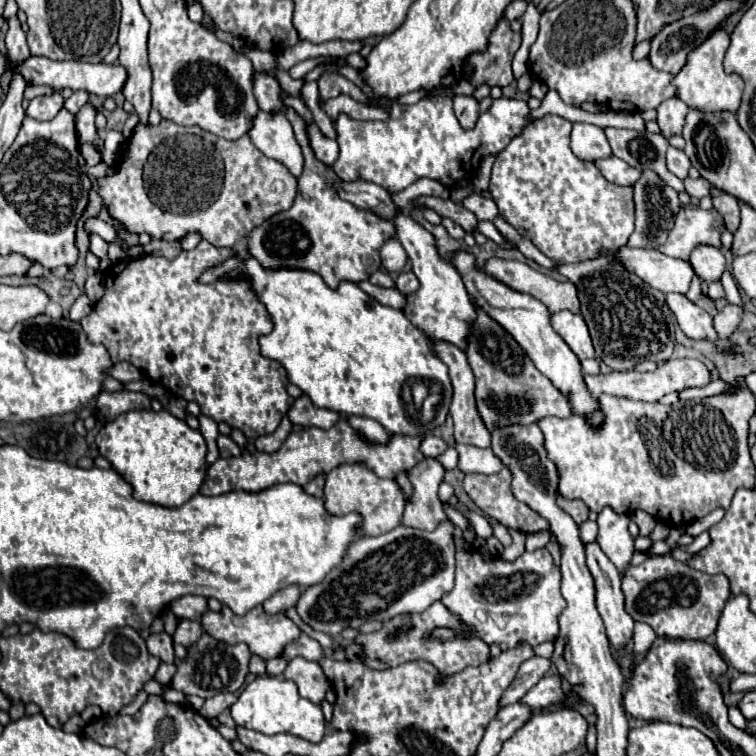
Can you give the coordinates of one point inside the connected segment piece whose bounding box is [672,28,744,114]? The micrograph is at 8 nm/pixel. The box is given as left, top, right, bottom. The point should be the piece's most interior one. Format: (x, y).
(702, 83)

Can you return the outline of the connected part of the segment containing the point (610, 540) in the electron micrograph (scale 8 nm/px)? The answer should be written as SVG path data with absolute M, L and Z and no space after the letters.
M604 508L598 514L598 544L602 552L612 560L618 568L620 576L630 568L630 560L634 556L634 538L628 532L628 522L624 514L616 514L610 508Z

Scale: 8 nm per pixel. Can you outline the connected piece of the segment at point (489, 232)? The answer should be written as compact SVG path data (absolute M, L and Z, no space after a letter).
M478 222L476 230L478 230L478 232L482 232L486 238L494 240L496 244L500 244L500 246L504 246L504 248L510 248L510 244L506 242L506 238L496 230L496 226L494 226L492 222Z

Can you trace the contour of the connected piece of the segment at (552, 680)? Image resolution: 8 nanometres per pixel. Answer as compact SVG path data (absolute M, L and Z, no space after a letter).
M554 674L554 676L544 676L524 698L522 702L532 706L536 712L538 710L546 710L550 706L560 706L564 704L566 694L562 692L562 676Z

